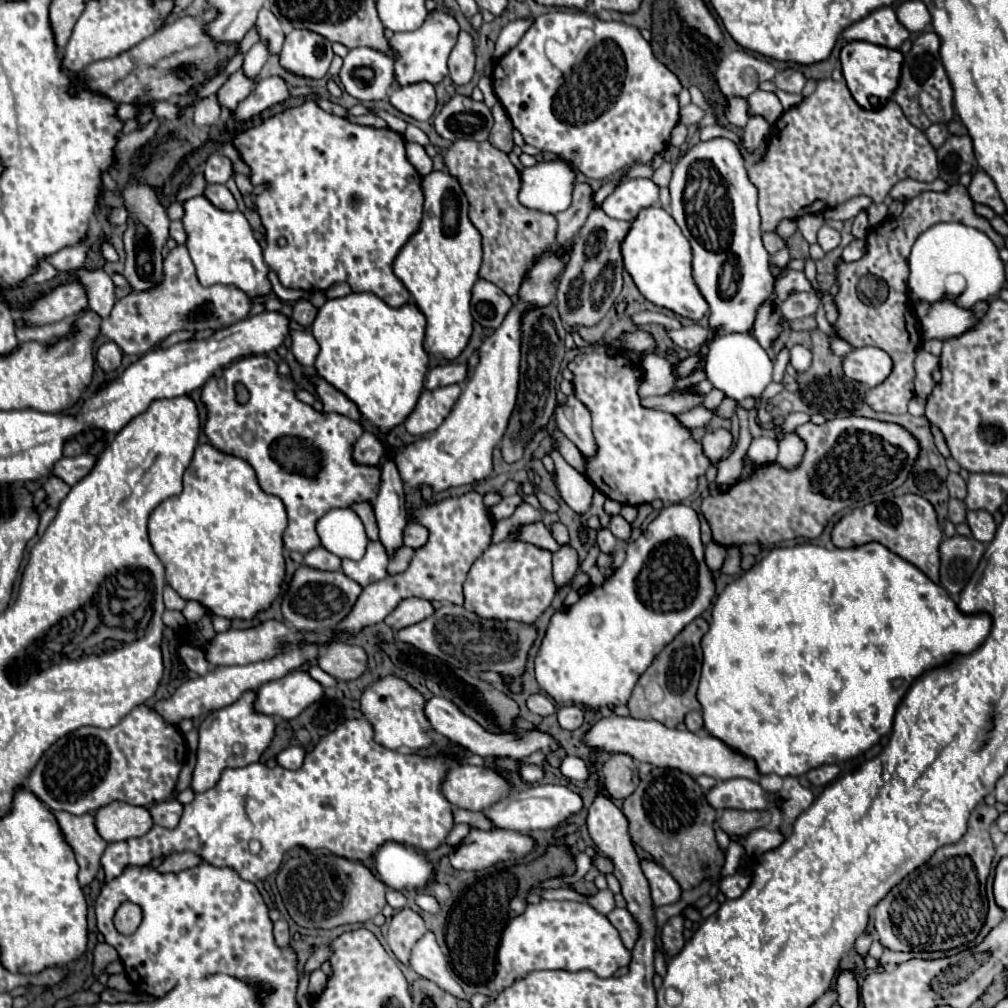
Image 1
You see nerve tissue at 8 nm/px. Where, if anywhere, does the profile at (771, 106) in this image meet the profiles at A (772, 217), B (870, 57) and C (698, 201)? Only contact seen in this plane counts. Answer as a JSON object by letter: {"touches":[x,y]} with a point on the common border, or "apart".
{"A":{"touches":[778,118]},"B":"apart","C":"apart"}

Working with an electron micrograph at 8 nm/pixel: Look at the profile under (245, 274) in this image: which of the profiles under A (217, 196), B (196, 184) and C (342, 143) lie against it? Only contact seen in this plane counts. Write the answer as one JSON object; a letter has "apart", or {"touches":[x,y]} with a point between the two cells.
{"A":{"touches":[217,207]},"B":{"touches":[192,197]},"C":{"touches":[264,260]}}

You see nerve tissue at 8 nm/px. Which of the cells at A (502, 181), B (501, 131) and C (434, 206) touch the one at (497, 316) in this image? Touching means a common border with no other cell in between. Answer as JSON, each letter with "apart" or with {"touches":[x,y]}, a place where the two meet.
{"A":{"touches":[496,286]},"B":"apart","C":{"touches":[470,300]}}

